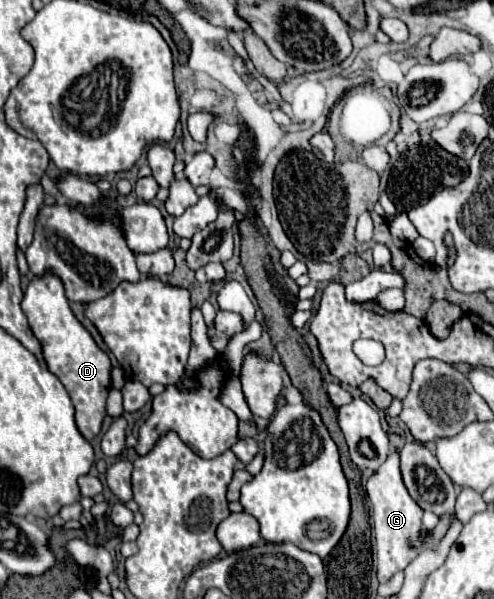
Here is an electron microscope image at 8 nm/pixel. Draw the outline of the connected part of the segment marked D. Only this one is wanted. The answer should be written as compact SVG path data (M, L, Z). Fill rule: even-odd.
M54 274L30 280L22 300L22 312L26 314L28 326L42 346L42 358L48 370L60 378L74 402L78 430L86 440L92 440L102 430L102 422L106 418L106 398L112 368L108 354L96 346L90 332L74 318L64 294L64 286Z

